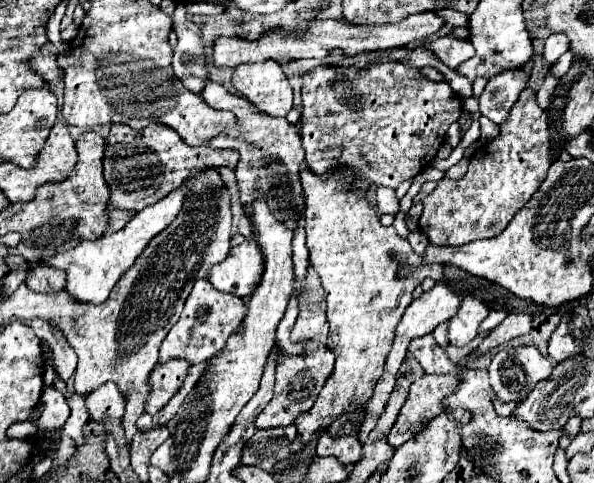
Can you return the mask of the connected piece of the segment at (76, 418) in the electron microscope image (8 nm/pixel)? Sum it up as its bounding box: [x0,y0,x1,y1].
[53,376,90,446]

